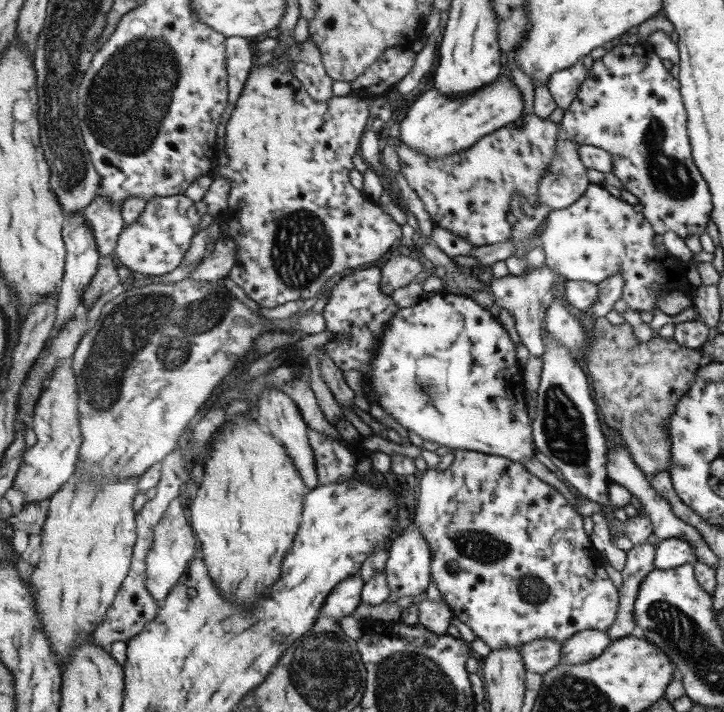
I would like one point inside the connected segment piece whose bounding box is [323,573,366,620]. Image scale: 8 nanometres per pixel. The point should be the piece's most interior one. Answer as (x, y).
(345, 599)

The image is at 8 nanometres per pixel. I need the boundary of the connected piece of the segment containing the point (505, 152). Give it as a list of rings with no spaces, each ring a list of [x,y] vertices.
[[[535,113],[523,120],[522,127],[510,124],[484,137],[471,149],[444,159],[434,159],[403,142],[400,156],[404,174],[425,203],[435,227],[450,229],[476,246],[513,239],[514,225],[508,220],[513,198],[526,194],[533,207],[540,204],[538,193],[556,158],[560,140],[560,125],[556,122]]]

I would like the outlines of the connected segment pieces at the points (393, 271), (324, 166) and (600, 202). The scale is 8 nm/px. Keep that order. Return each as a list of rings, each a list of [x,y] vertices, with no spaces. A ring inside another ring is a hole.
[[[394,252],[392,258],[383,266],[382,289],[389,295],[414,282],[424,272],[424,264],[415,255],[405,256]]]
[[[267,63],[266,65],[256,65],[251,72],[250,79],[246,90],[244,90],[242,98],[238,102],[237,108],[233,111],[232,117],[227,125],[226,149],[228,155],[232,157],[230,166],[219,167],[222,176],[230,177],[233,181],[233,190],[230,194],[230,214],[232,219],[229,221],[230,230],[228,238],[238,241],[240,252],[238,252],[238,264],[234,266],[229,275],[232,280],[242,287],[247,296],[252,298],[263,306],[270,308],[278,308],[280,304],[286,302],[294,302],[294,300],[308,300],[314,298],[318,294],[323,294],[329,287],[326,286],[336,274],[344,274],[350,268],[362,268],[364,264],[373,263],[378,265],[378,260],[384,258],[388,254],[388,250],[395,251],[404,238],[402,225],[396,222],[394,218],[384,212],[378,204],[370,202],[362,190],[359,190],[353,183],[351,174],[356,168],[354,158],[358,155],[359,146],[362,146],[362,138],[370,129],[370,116],[372,114],[372,106],[374,99],[377,97],[360,97],[356,95],[334,96],[328,103],[321,103],[314,100],[313,95],[306,89],[300,78],[294,76],[292,70],[283,67],[281,64]]]
[[[591,183],[587,192],[578,198],[576,204],[572,204],[570,208],[564,210],[552,210],[552,214],[547,217],[545,222],[546,232],[542,236],[542,242],[548,253],[547,263],[568,280],[600,284],[606,280],[606,277],[612,277],[614,273],[622,273],[624,288],[621,298],[626,302],[628,308],[634,310],[645,311],[656,308],[656,302],[661,296],[662,284],[665,284],[666,281],[671,283],[668,289],[672,289],[673,285],[674,290],[686,292],[688,298],[693,300],[696,288],[690,286],[689,281],[686,280],[686,263],[674,257],[666,248],[659,249],[654,240],[655,234],[652,231],[652,225],[648,224],[642,214],[634,212],[632,205],[614,198],[608,190]],[[658,258],[667,258],[666,264],[656,262]]]

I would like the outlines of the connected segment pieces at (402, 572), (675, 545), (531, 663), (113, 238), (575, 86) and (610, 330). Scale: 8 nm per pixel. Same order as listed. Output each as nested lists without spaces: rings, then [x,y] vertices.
[[[416,521],[407,528],[407,531],[392,541],[390,558],[387,562],[388,579],[392,592],[398,596],[413,596],[422,599],[426,590],[430,588],[432,578],[432,564],[434,564],[434,549],[428,542],[426,535]]]
[[[661,539],[656,545],[656,554],[654,554],[656,570],[675,570],[677,566],[686,564],[686,562],[693,564],[696,561],[698,561],[698,557],[694,553],[694,545],[686,539]]]
[[[538,639],[521,646],[529,671],[544,675],[561,665],[564,643],[558,639]]]
[[[101,194],[83,211],[90,225],[94,227],[102,256],[117,252],[122,233],[127,229],[124,204],[114,203],[108,195]]]
[[[578,61],[578,64],[572,65],[569,69],[560,70],[554,74],[550,80],[550,87],[558,106],[567,111],[578,98],[578,90],[588,76],[590,76],[588,68],[582,61]]]
[[[606,317],[597,318],[590,333],[593,334],[593,341],[590,342],[590,350],[586,358],[587,372],[591,374],[593,399],[604,415],[604,422],[613,433],[617,433],[622,438],[644,473],[651,476],[656,472],[670,469],[669,422],[680,400],[696,381],[700,358],[702,358],[701,351],[680,346],[673,336],[670,339],[658,336],[651,337],[646,342],[638,341],[630,324],[614,326]]]

